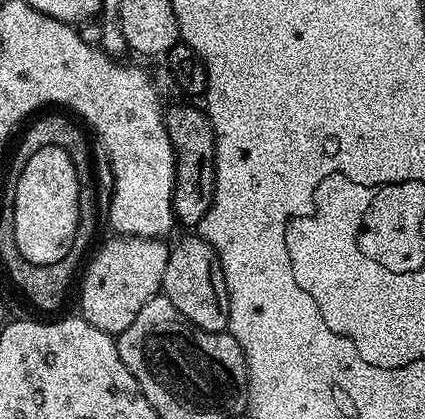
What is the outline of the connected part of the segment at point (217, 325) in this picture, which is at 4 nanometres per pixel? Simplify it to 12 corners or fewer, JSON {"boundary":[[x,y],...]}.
{"boundary":[[198,235],[171,242],[163,296],[194,327],[228,328],[220,256]]}

